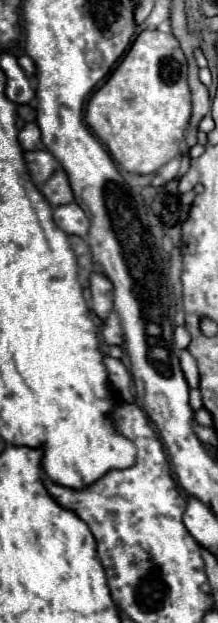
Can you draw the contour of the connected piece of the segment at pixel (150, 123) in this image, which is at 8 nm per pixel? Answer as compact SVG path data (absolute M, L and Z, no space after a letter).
M158 29L142 31L108 81L90 97L86 123L106 143L114 161L130 173L156 173L180 153L190 121L188 65L178 39Z

